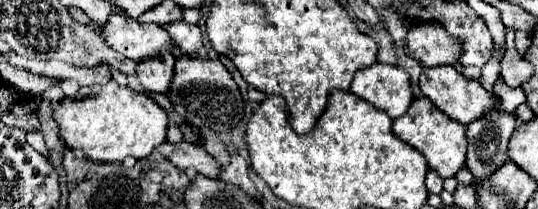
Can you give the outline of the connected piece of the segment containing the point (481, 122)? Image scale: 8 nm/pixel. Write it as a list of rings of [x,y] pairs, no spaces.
[[[498,96],[496,102],[496,110],[488,110],[484,118],[478,118],[478,122],[470,122],[466,126],[466,168],[478,180],[488,178],[508,160],[508,140],[516,128],[514,114],[500,108]]]

